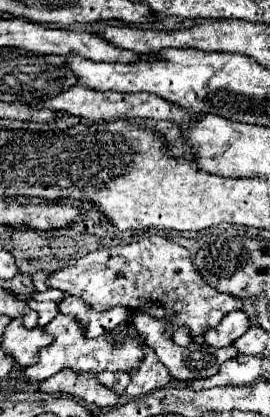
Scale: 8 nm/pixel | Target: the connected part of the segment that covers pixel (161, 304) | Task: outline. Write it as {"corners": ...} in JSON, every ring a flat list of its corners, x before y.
{"corners":[[158,235,128,245,92,251,74,265,50,273,48,287,60,289,68,295,78,295,98,311,114,305,144,311,152,317,164,319,170,333,174,333,180,325,188,325,192,335,204,335,204,331,216,327,226,313,242,309,242,303,236,297,218,293,198,275,190,253,184,247]]}

